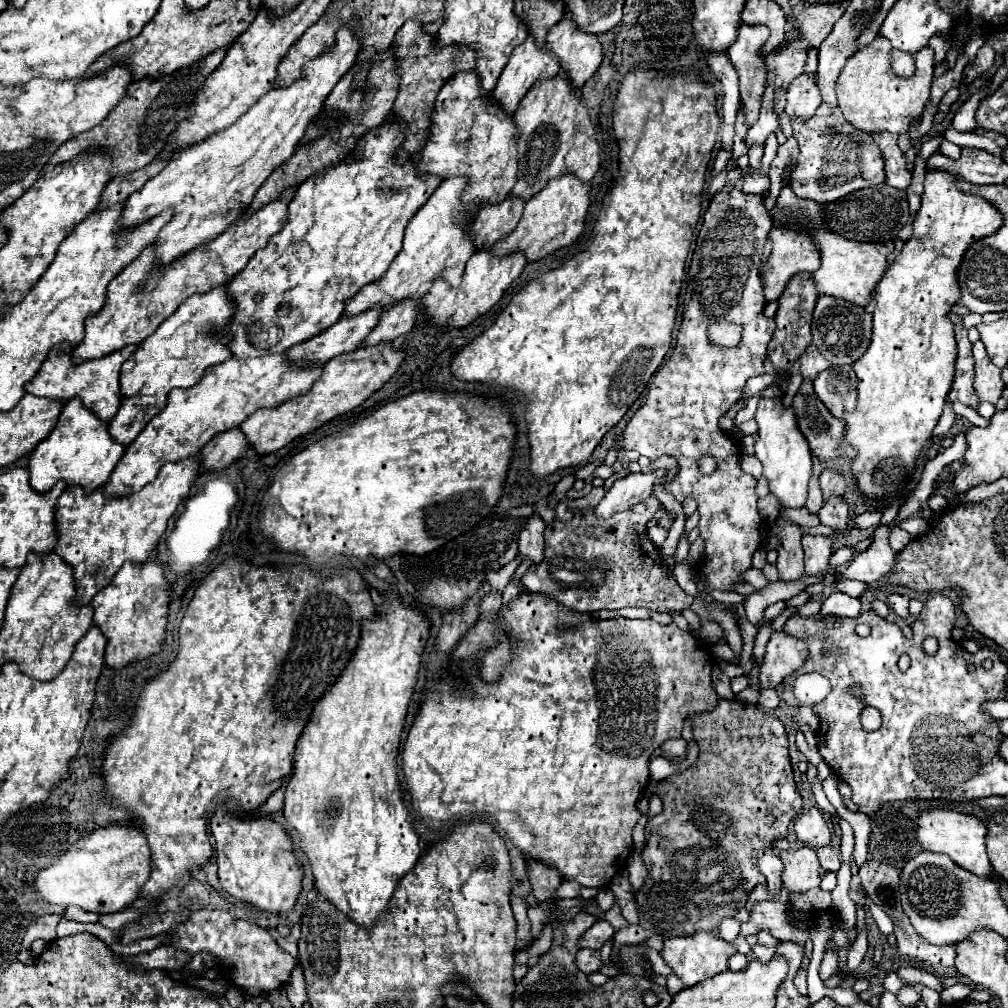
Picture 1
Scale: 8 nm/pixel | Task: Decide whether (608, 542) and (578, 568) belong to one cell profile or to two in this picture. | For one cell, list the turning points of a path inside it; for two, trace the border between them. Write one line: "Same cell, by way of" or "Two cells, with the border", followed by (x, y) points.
Same cell, by way of (598, 562)

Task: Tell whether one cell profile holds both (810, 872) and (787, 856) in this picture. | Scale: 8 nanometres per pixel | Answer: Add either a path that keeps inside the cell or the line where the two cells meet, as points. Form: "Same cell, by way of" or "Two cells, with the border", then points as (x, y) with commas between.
Same cell, by way of (801, 869)

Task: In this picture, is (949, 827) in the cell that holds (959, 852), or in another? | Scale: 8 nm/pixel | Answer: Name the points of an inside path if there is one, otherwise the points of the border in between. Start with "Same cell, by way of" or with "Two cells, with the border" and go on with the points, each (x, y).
Same cell, by way of (953, 840)

